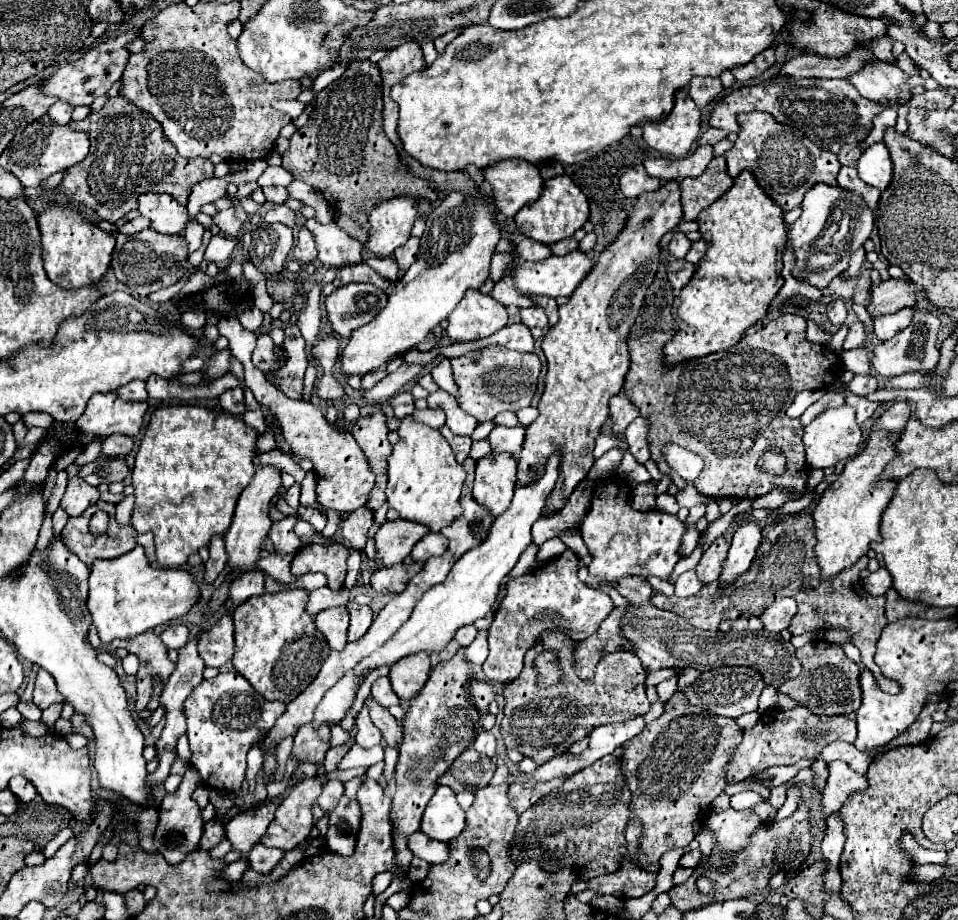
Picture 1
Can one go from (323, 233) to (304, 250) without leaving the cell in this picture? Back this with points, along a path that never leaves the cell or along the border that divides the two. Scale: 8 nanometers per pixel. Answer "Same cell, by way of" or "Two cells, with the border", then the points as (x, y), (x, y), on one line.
Two cells, with the border (304, 227), (306, 227), (310, 231), (310, 234), (312, 234), (312, 236), (314, 237), (315, 245), (317, 248), (318, 264)

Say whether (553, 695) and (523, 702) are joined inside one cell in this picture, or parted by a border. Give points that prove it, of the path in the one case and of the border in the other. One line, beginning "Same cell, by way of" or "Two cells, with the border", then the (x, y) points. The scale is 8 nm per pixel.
Same cell, by way of (530, 696)

